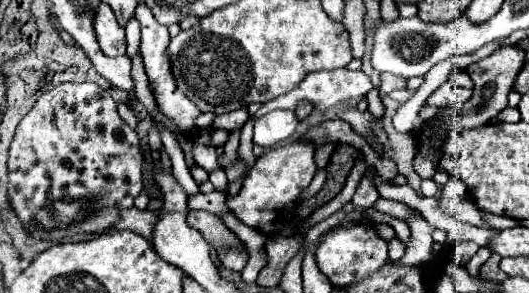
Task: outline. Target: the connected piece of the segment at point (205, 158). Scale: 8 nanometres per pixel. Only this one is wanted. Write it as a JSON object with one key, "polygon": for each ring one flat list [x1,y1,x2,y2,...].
{"polygon":[[195,145,195,147,193,147,193,159,195,159,195,163,201,165,205,171,219,169,219,163,217,163,217,149,215,149,215,147]]}

